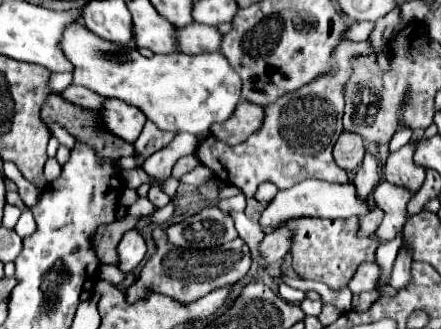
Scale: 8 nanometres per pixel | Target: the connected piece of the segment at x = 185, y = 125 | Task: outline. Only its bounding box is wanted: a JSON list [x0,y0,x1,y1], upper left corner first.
[61,21,241,133]

